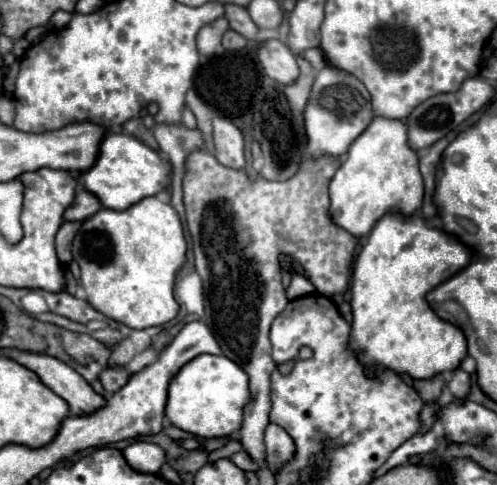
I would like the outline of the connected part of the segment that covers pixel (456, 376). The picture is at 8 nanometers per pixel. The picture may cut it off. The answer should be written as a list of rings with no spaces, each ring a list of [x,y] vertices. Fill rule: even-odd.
[[[456,368],[452,374],[450,374],[450,380],[446,384],[448,392],[454,396],[454,398],[464,398],[470,390],[470,376],[468,372],[464,372],[462,368]]]

